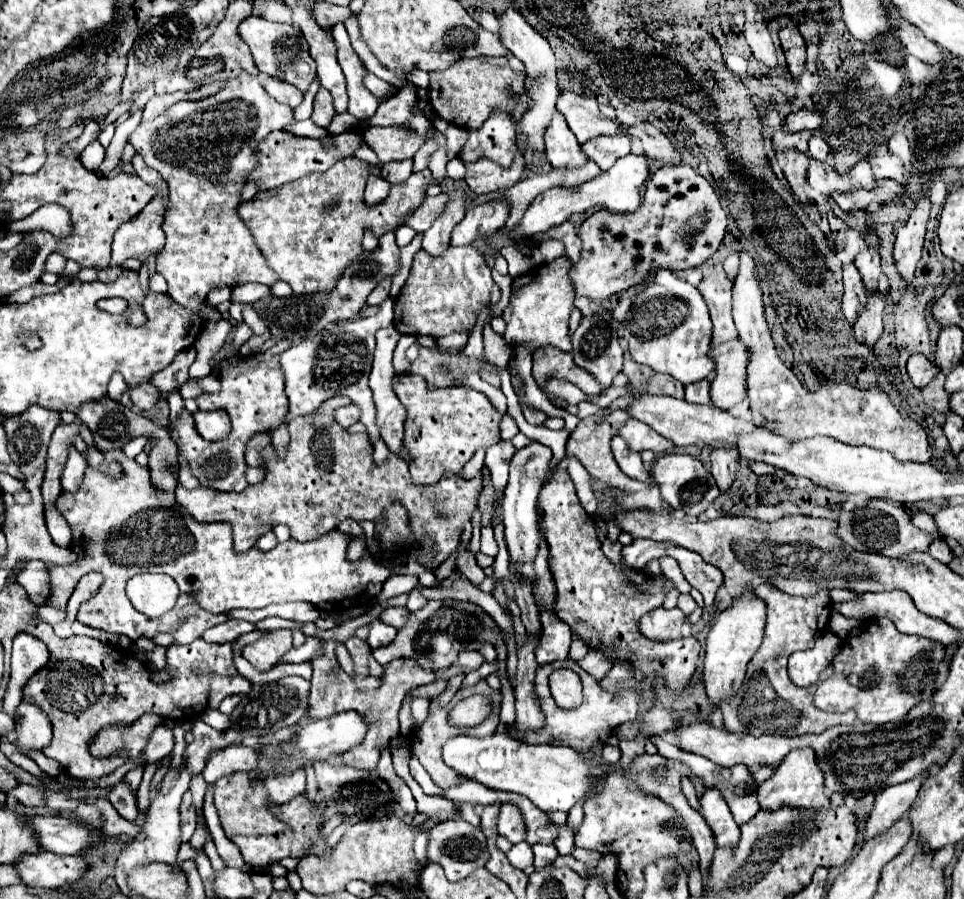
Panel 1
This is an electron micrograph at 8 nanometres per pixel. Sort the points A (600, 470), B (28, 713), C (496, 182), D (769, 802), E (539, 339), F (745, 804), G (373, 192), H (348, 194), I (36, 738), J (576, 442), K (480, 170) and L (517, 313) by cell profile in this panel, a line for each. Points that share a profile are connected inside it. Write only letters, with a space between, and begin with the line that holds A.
A J
B I
C K
D
E L
F
G
H

